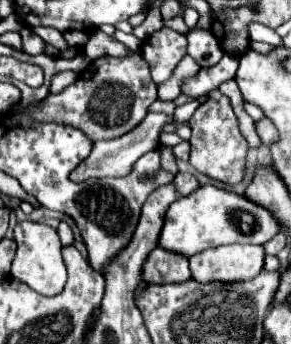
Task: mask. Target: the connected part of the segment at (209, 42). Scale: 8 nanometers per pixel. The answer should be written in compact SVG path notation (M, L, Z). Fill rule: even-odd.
M199 27L189 29L187 43L189 43L187 45L187 53L191 57L195 57L201 67L215 65L223 57L223 49L219 47L217 39L205 29L199 29Z

